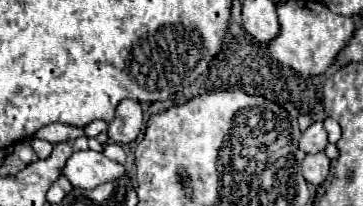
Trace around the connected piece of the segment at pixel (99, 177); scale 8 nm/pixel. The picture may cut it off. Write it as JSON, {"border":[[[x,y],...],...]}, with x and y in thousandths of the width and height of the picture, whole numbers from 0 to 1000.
{"border":[[[207,733],[185,772],[174,850],[207,908],[251,917],[267,908],[273,888],[295,888],[306,869],[322,869],[328,850],[344,850],[344,811],[333,791],[295,772],[273,733]]]}

